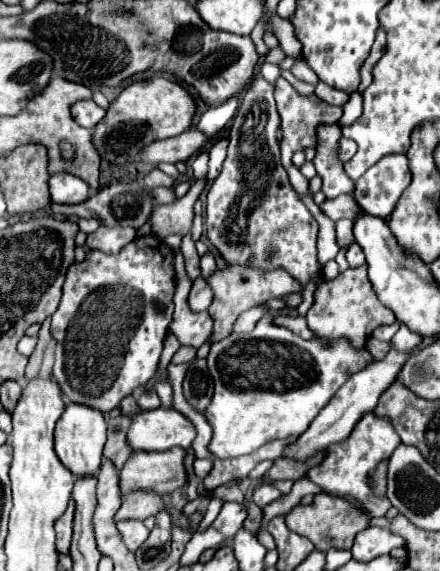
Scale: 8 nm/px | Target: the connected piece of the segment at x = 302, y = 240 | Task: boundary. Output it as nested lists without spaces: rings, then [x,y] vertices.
[[[257,74],[255,80],[251,82],[249,90],[241,96],[241,104],[237,110],[237,116],[231,122],[229,128],[229,148],[227,148],[227,158],[223,162],[223,170],[217,176],[217,180],[211,184],[209,194],[207,194],[207,204],[205,204],[205,230],[209,242],[219,250],[223,260],[227,264],[251,264],[259,270],[277,270],[283,268],[287,270],[299,284],[301,292],[283,296],[287,308],[297,308],[303,300],[303,288],[315,280],[321,278],[321,264],[317,260],[317,222],[313,214],[307,210],[307,206],[299,200],[299,194],[293,190],[289,176],[281,164],[279,156],[279,142],[275,138],[277,128],[281,126],[275,98],[273,98],[273,86]]]

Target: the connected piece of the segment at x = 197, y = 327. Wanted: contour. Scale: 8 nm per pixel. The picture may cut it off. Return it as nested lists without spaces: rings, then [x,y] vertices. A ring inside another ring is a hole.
[[[180,250],[174,253],[175,280],[177,280],[177,290],[173,296],[174,313],[171,322],[171,332],[179,338],[181,344],[199,348],[201,344],[211,340],[211,328],[213,320],[209,318],[207,312],[191,312],[187,304],[187,296],[191,290],[191,280],[185,272],[183,266],[183,254]]]

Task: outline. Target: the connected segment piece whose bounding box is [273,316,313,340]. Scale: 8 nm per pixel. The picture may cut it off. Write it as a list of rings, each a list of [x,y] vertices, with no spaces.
[[[275,316],[273,318],[273,324],[275,326],[285,326],[285,328],[289,328],[293,334],[297,334],[297,336],[301,336],[301,338],[305,338],[305,340],[311,340],[311,330],[307,328],[307,322],[305,322],[305,318],[299,318],[299,316]]]

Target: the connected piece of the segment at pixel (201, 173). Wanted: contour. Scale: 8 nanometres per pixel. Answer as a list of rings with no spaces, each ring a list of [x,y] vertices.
[[[202,152],[195,158],[192,163],[193,176],[195,179],[202,179],[206,177],[208,172],[209,154],[208,152]]]

